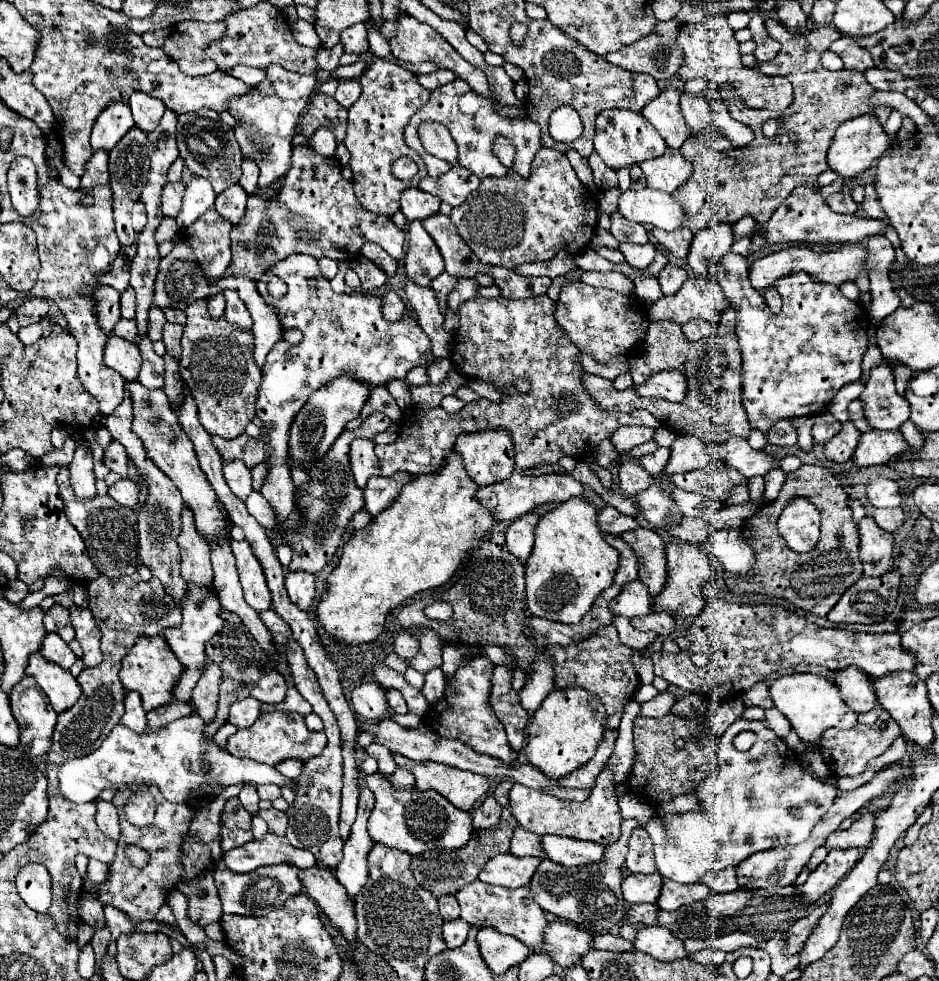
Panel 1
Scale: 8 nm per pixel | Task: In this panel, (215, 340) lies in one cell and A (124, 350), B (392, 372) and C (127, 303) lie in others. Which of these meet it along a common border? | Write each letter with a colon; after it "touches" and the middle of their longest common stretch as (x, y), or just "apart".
A: apart
B: touches (258, 391)
C: apart

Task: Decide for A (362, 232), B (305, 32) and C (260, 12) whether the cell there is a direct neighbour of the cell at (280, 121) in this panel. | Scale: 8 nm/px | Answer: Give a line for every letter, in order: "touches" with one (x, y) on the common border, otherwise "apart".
A: touches (291, 162)
B: apart
C: touches (289, 69)

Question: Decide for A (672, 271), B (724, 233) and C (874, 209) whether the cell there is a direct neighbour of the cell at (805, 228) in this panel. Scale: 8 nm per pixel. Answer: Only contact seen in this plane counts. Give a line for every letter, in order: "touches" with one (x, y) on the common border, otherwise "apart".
A: apart
B: apart
C: touches (873, 218)

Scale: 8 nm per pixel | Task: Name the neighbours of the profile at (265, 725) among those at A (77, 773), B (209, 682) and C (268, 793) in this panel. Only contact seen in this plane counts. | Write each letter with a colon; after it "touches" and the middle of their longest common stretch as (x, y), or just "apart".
A: touches (247, 757)
B: apart
C: apart

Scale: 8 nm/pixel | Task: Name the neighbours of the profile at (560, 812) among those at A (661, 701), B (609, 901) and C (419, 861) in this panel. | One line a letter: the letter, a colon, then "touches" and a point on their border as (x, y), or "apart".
A: apart
B: touches (619, 837)
C: touches (514, 815)

